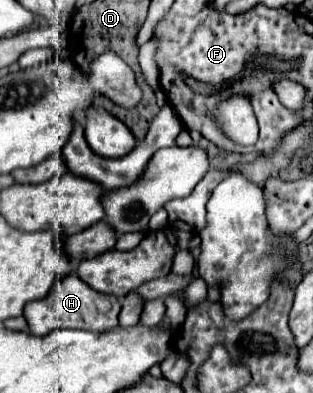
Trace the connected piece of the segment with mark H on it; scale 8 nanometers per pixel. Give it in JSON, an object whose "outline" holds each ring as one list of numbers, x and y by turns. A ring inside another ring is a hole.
{"outline":[[68,273,62,277,54,289,38,301,30,301,24,307,24,317,28,321,32,335,46,335,54,329,68,327,68,329,86,329,86,331,110,331,118,325,118,313,120,303,114,295,98,295,98,291,90,291,82,279,76,277,76,273]]}

